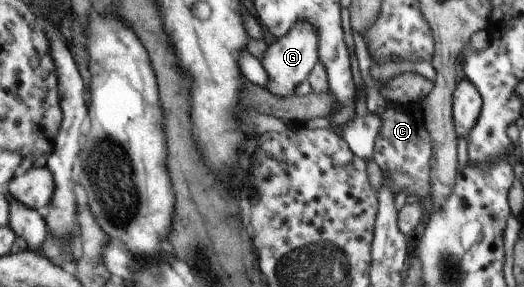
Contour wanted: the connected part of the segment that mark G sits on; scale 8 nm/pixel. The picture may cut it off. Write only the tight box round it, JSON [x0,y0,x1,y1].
[259,20,319,98]

